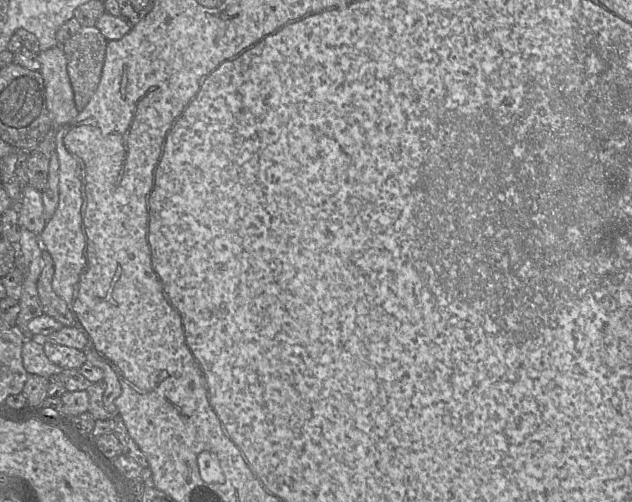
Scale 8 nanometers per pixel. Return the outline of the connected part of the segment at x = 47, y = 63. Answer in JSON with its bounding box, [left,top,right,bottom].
[38,45,78,129]

